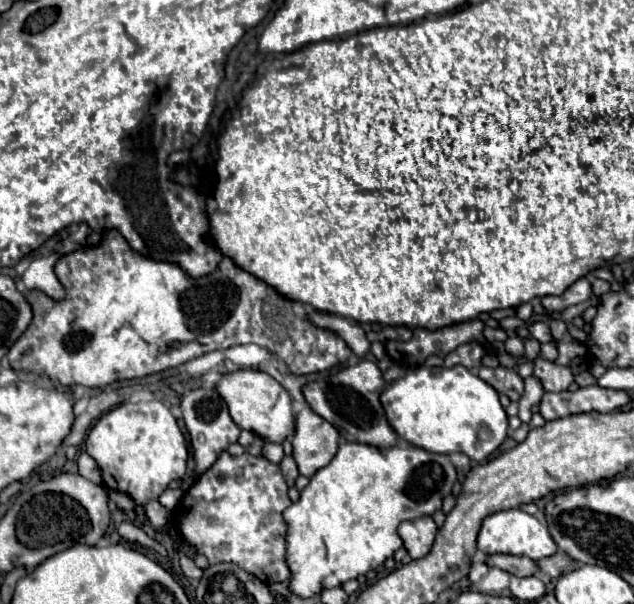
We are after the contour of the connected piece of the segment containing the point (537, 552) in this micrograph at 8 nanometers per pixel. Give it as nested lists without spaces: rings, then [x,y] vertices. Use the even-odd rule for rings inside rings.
[[[519,508],[495,512],[489,518],[485,518],[481,532],[479,532],[479,538],[477,538],[477,546],[485,556],[519,554],[519,556],[527,556],[531,560],[541,560],[541,558],[553,556],[557,552],[557,544],[553,542],[547,526],[543,522],[539,522],[535,516],[531,516]]]

